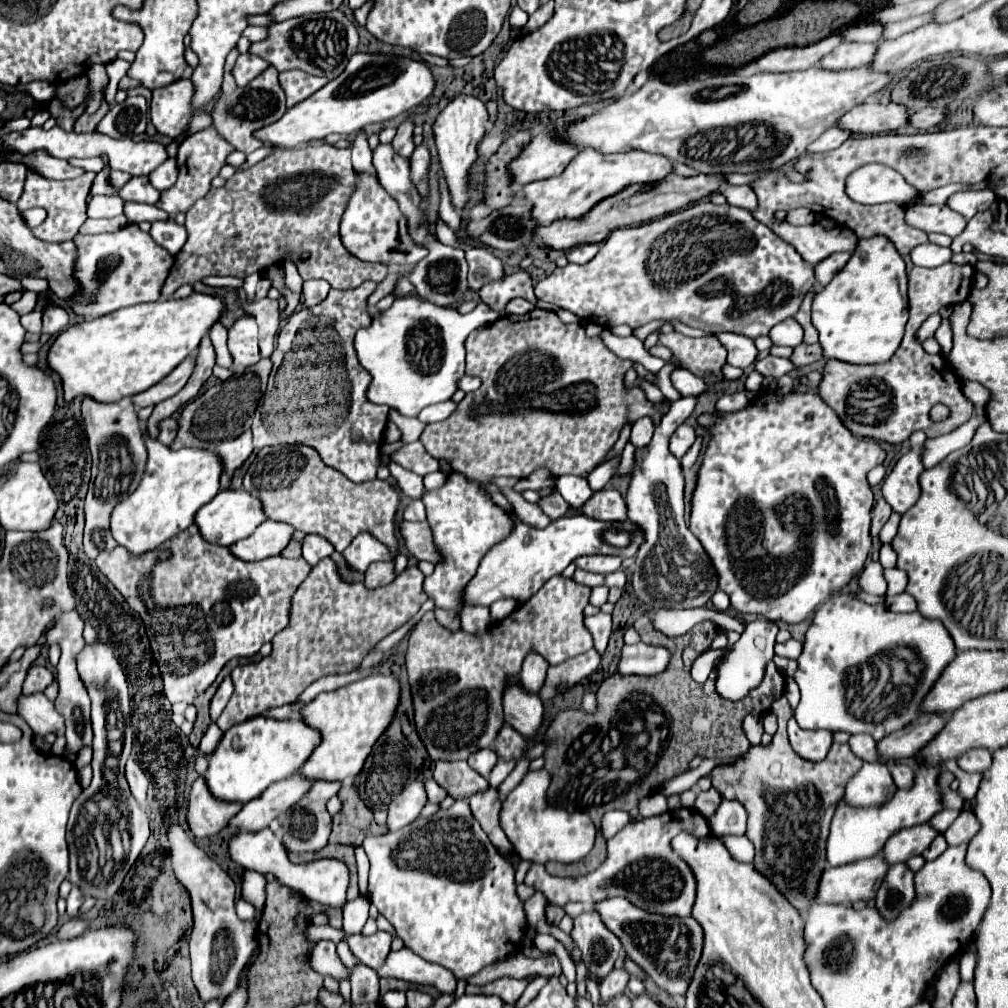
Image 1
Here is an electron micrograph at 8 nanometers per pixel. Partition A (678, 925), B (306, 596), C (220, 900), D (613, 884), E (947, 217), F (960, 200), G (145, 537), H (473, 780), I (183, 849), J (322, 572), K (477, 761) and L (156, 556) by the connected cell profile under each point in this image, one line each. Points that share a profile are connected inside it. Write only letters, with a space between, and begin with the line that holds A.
A
B J
C I
D
E
F
G
H
K
L

